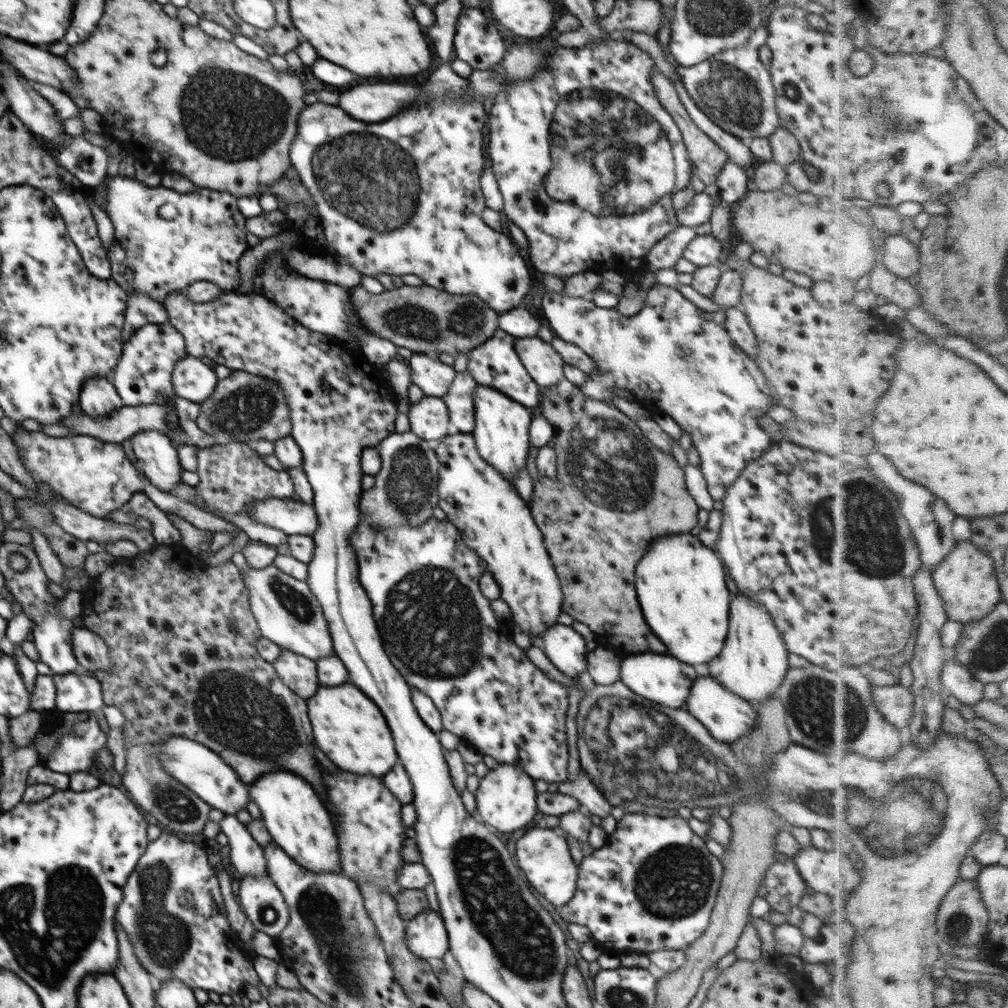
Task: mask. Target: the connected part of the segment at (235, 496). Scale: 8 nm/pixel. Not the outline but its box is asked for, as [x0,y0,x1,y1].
[194,442,295,518]

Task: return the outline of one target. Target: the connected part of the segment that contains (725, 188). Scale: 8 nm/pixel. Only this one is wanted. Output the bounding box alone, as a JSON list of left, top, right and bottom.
[715,161,748,204]

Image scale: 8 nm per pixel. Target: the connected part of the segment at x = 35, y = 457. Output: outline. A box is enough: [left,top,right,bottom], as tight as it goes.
[13,426,184,519]

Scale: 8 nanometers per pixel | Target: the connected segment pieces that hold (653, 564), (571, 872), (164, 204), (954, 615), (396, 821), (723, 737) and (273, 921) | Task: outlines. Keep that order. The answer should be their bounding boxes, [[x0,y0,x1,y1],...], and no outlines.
[[635,533,732,666],[515,825,578,907],[103,175,250,304],[934,539,1004,625],[322,772,408,898],[685,676,758,745],[239,875,289,938]]

